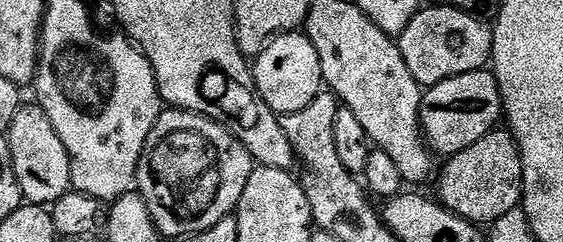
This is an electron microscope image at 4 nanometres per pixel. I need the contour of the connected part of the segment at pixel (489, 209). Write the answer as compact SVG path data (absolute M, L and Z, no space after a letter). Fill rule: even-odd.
M495 130L480 138L468 150L449 157L441 165L437 199L442 207L479 226L493 225L522 202L522 159L518 143L506 130Z

